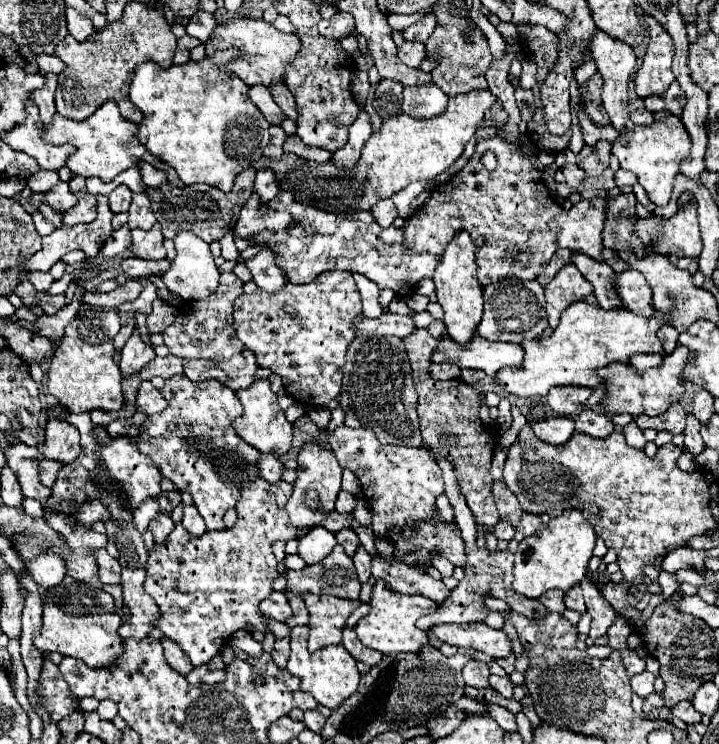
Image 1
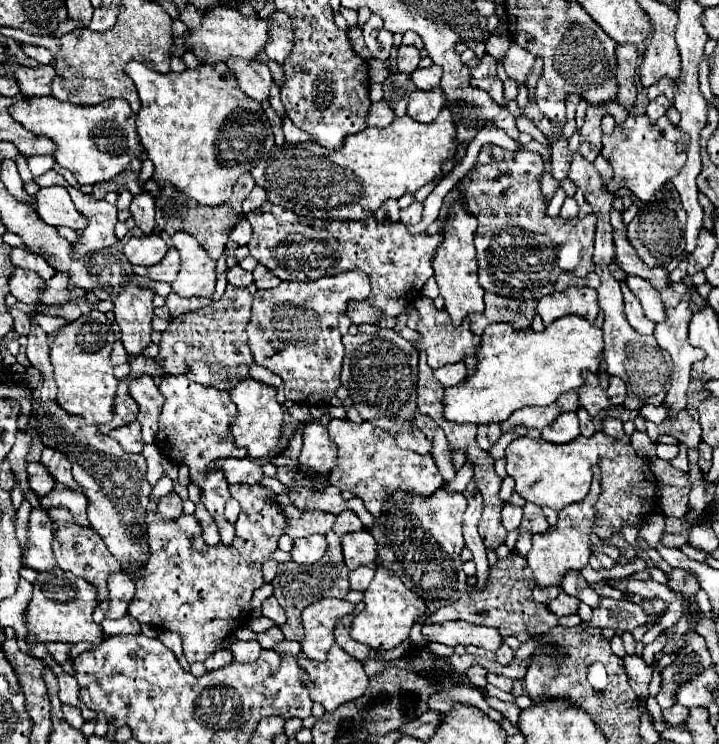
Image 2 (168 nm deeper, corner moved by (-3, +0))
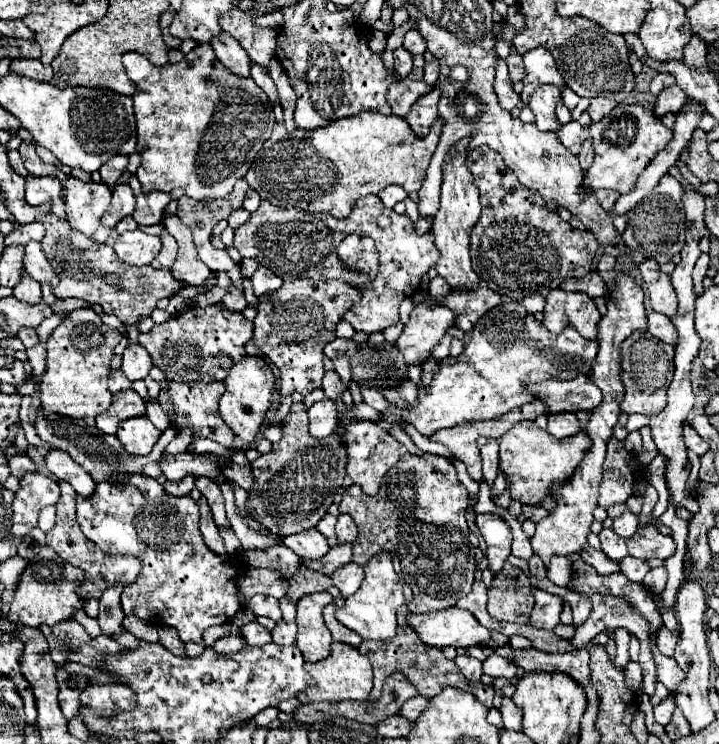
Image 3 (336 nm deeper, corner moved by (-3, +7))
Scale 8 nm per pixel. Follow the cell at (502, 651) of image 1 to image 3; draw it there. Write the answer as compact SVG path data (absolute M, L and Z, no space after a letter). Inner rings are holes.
M448 607L432 613L408 613L408 625L426 645L436 647L472 647L490 639L490 631L478 619L460 607Z

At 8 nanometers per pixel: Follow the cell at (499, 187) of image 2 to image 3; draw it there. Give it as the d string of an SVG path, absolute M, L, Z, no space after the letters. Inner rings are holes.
M488 145L472 149L468 153L466 165L474 175L476 187L480 189L480 205L482 205L480 219L472 229L472 249L470 249L472 267L492 291L512 301L518 301L530 295L546 297L548 291L560 287L560 283L566 277L584 277L586 273L590 273L592 261L598 251L596 237L590 231L574 229L570 223L562 221L556 215L556 211L550 211L542 201L542 197L536 197L536 193L520 185L512 169L504 165L504 159L500 157L500 153L496 153L494 149L488 149Z

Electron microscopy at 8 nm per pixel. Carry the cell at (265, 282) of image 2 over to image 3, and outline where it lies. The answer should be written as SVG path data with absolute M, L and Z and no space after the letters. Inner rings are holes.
M258 267L256 273L252 275L252 283L254 283L254 295L260 297L260 295L264 295L264 293L268 293L268 291L276 291L276 289L280 289L282 279L276 277L270 269L266 269L266 267Z

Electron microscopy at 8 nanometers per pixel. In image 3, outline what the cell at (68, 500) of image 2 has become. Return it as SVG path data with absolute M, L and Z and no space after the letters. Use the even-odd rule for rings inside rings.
M130 475L130 487L112 487L100 483L92 497L76 497L76 517L82 533L94 541L104 553L136 557L142 563L140 577L122 593L122 609L126 615L138 615L144 621L170 625L178 631L184 643L202 643L202 633L220 623L228 623L240 609L238 581L248 571L244 563L228 561L210 551L199 529L200 513L192 497L172 497L162 491L156 479L144 475Z

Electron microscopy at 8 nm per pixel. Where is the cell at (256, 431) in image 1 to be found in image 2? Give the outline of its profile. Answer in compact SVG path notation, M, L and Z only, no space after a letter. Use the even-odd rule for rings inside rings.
M246 378L230 390L230 396L238 408L238 414L230 424L236 446L244 448L248 452L248 456L254 460L266 458L278 446L280 434L282 434L282 424L284 424L284 410L276 402L276 388L256 382L254 378Z

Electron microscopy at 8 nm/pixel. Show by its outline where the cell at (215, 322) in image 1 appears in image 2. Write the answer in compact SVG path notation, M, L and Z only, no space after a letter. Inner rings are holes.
M228 284L224 296L218 302L212 302L210 306L200 308L196 312L186 312L172 320L170 328L162 332L162 342L158 344L160 352L154 360L164 368L166 374L184 374L186 378L200 382L204 386L212 386L218 390L232 390L240 380L248 378L248 368L254 362L252 352L248 348L248 334L246 334L250 308L252 308L252 294L246 288L236 288Z

